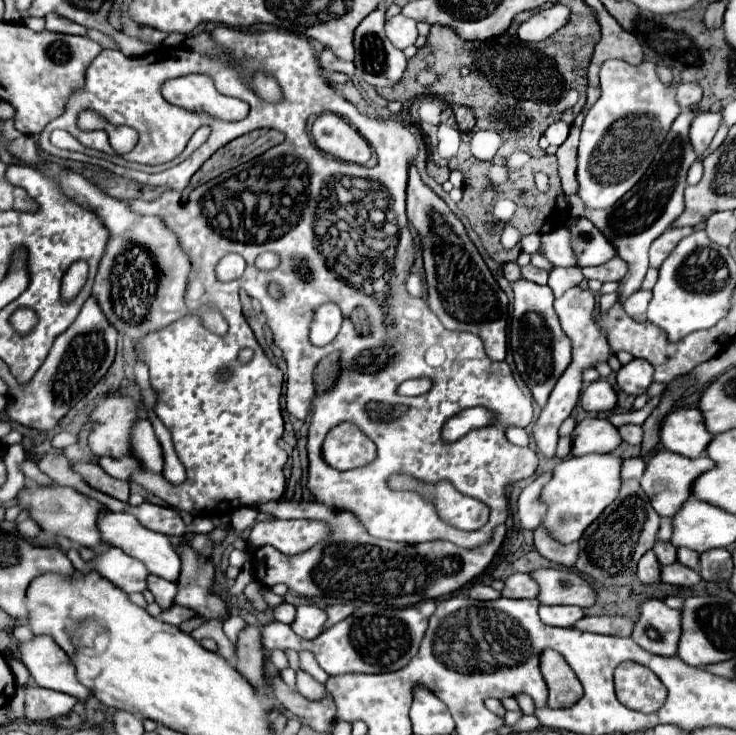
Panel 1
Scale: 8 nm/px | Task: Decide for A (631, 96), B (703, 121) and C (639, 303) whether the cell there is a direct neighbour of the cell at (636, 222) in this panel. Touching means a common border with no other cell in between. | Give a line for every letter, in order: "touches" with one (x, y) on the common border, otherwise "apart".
A: touches (638, 180)
B: touches (689, 139)
C: touches (631, 294)

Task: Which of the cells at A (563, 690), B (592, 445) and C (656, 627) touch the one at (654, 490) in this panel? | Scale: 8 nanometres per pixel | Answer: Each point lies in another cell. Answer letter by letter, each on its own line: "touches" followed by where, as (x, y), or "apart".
A: apart
B: apart
C: apart

